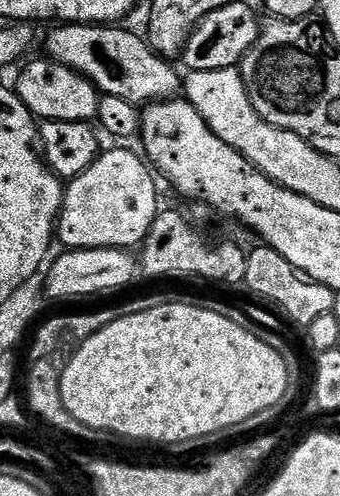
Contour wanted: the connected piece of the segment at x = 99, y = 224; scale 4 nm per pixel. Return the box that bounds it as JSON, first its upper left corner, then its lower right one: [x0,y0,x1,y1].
[57,146,160,250]

